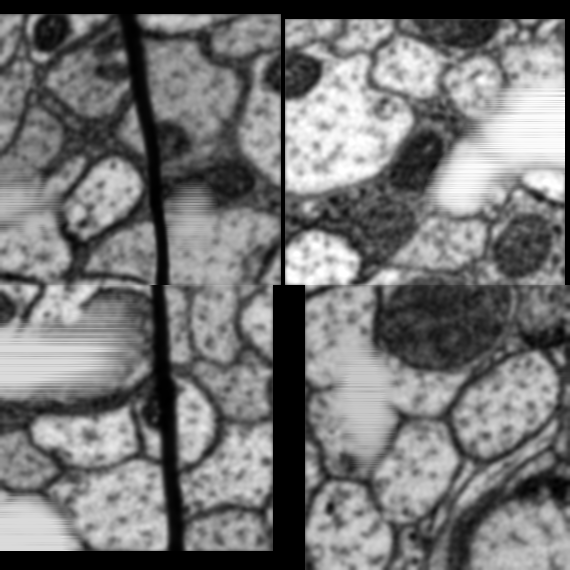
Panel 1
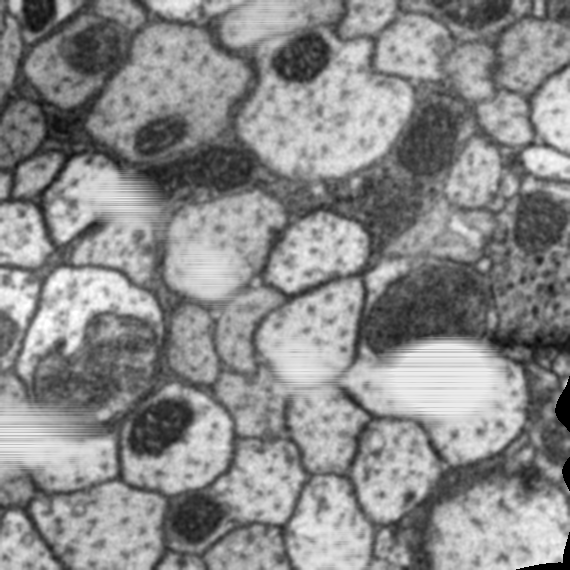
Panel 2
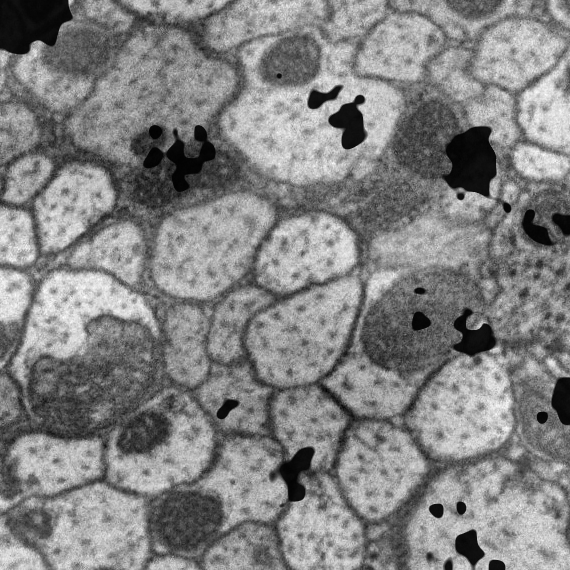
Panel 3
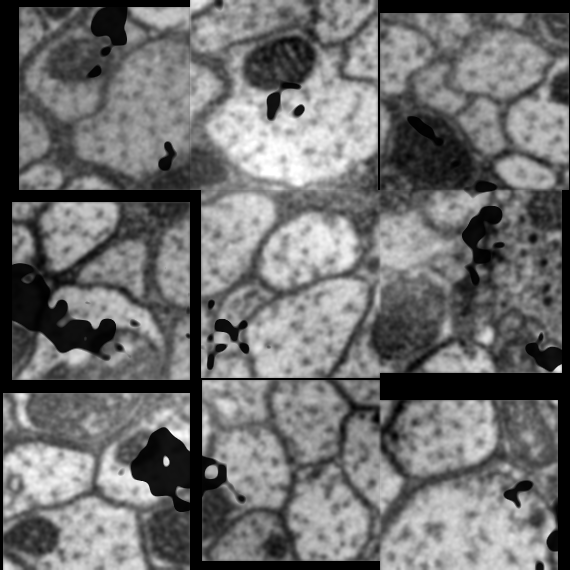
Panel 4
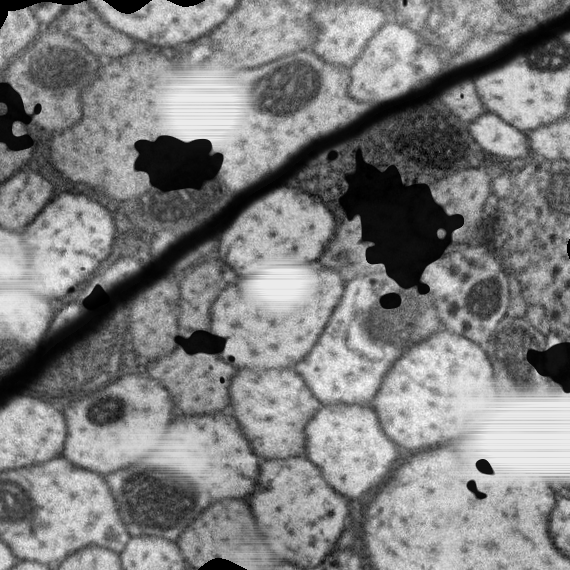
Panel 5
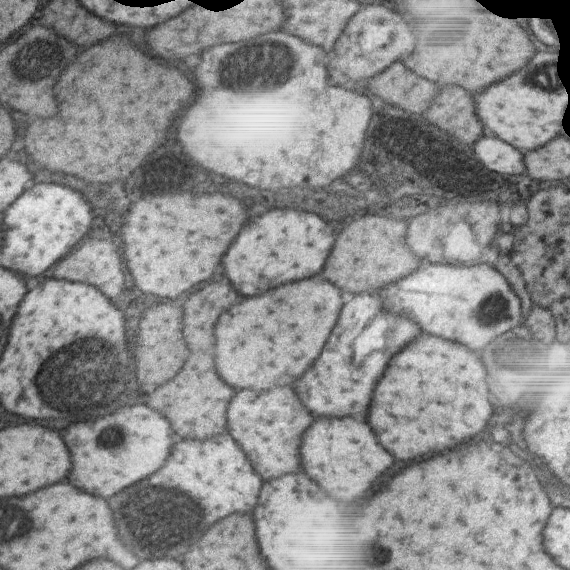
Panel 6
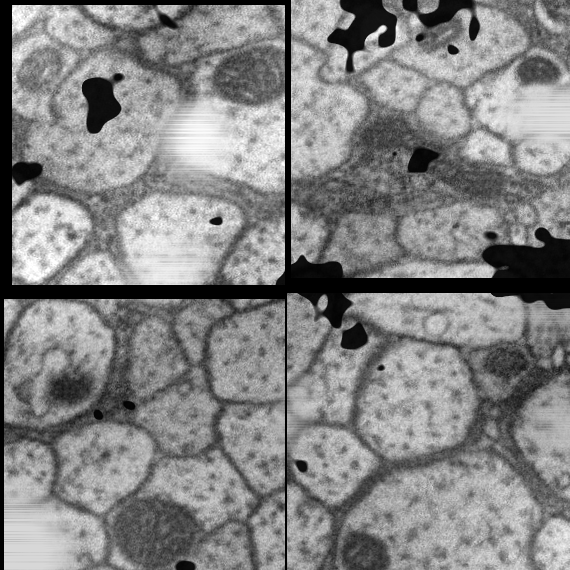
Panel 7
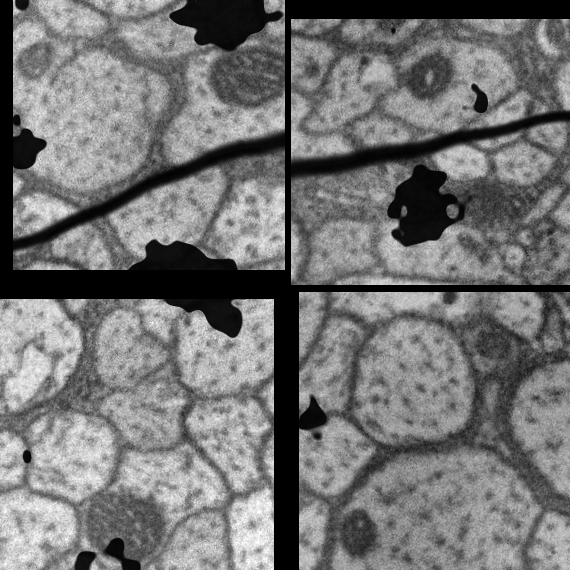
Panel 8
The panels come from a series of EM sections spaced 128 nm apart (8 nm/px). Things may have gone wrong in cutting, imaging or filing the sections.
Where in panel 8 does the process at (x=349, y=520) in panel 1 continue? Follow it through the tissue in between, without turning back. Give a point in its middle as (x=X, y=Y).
(x=265, y=535)

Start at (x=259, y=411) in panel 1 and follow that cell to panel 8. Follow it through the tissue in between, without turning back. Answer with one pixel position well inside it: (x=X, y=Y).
(x=148, y=418)

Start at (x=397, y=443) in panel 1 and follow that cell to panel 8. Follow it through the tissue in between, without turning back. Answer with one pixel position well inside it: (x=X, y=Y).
(x=329, y=454)

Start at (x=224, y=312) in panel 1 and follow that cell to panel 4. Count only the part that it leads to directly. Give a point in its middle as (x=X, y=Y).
(x=240, y=303)

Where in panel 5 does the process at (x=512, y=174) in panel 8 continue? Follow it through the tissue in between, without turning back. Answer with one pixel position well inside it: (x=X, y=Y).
(x=564, y=141)

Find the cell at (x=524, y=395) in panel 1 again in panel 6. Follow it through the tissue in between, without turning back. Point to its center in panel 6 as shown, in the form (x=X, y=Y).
(x=433, y=395)

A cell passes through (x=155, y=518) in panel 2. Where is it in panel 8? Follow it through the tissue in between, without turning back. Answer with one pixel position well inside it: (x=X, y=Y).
(x=7, y=539)

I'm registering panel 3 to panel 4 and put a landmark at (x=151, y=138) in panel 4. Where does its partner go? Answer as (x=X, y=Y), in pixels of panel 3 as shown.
(x=133, y=131)

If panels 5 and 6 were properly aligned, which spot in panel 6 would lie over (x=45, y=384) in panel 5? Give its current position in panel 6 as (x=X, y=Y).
(x=65, y=415)

